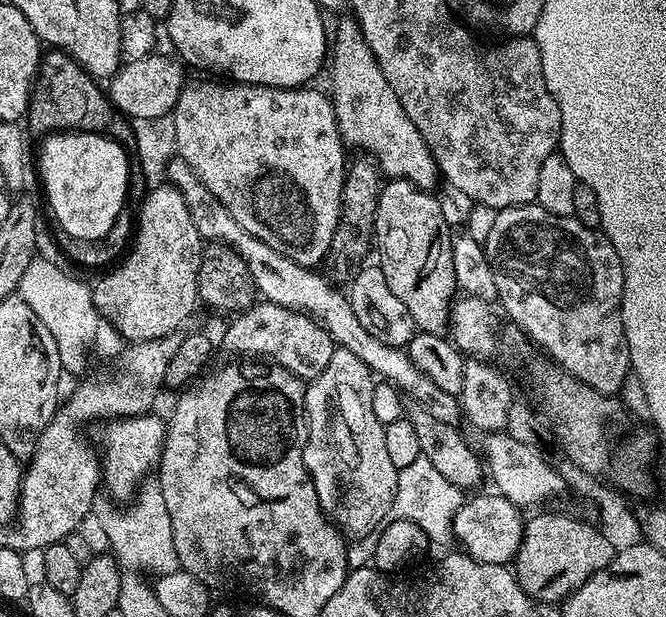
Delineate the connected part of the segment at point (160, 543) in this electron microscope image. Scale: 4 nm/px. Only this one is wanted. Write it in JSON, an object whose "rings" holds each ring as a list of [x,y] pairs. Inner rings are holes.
{"rings":[[[145,479],[137,488],[130,503],[121,507],[124,508],[121,512],[115,512],[111,508],[113,507],[111,503],[102,504],[95,509],[95,523],[102,536],[108,539],[108,544],[112,547],[109,548],[111,555],[115,556],[125,569],[141,568],[144,572],[152,572],[153,577],[158,577],[180,568],[178,554],[174,554],[174,534],[170,530],[170,513],[167,512],[166,502],[162,499],[159,479]]]}

